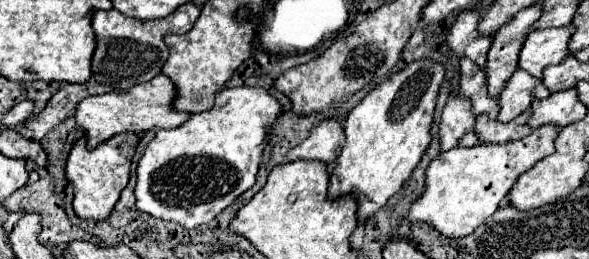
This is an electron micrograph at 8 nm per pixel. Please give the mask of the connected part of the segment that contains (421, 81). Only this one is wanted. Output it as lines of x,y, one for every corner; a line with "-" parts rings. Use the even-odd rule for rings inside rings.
416,60
404,70
392,74
392,78
378,84
348,114
344,122
346,144
334,164
328,198
336,200
342,196
352,196
358,204
360,224
366,224
366,220
382,210
386,202
404,186
428,148
428,132
442,78
442,64
432,60

